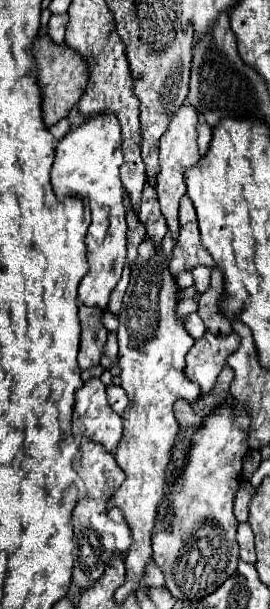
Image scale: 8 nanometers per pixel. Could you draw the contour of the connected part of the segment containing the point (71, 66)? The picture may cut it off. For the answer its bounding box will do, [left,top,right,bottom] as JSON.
[33,36,89,126]

